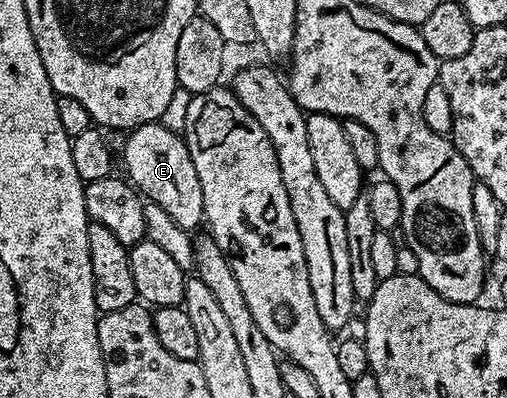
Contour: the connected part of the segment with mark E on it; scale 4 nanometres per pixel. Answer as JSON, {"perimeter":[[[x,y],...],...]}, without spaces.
{"perimeter":[[[160,121],[154,123],[144,123],[140,127],[133,127],[131,131],[127,132],[126,138],[128,139],[124,143],[124,167],[128,172],[126,172],[127,178],[130,180],[133,187],[140,192],[141,196],[149,203],[157,203],[166,209],[166,213],[170,215],[184,229],[186,232],[192,233],[197,230],[196,226],[201,226],[201,223],[205,220],[204,218],[204,202],[202,201],[202,181],[198,181],[198,169],[194,169],[194,161],[190,161],[190,149],[188,144],[184,142],[183,138],[179,134],[171,131],[170,129],[163,126]]]}

